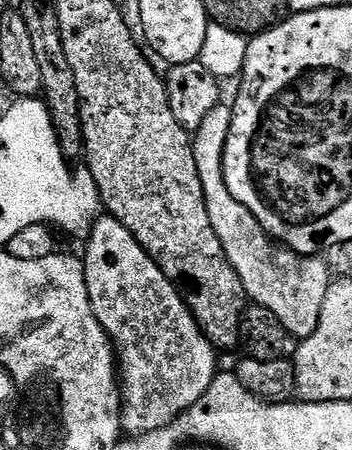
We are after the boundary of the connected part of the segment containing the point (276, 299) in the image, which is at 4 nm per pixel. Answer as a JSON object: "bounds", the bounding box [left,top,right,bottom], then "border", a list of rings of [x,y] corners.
{"bounds":[193,102,333,341],"border":[[[221,102],[193,134],[195,157],[197,158],[197,174],[201,174],[201,190],[205,190],[205,206],[209,210],[209,222],[213,222],[213,230],[217,230],[217,238],[221,238],[221,246],[241,282],[245,286],[248,297],[258,307],[277,314],[281,326],[285,326],[288,337],[296,341],[304,340],[313,330],[317,330],[317,322],[321,322],[321,305],[325,303],[325,290],[329,290],[333,273],[327,269],[326,259],[319,256],[299,256],[289,248],[274,241],[267,231],[259,225],[257,218],[241,202],[229,194],[229,186],[225,186],[225,170],[223,155],[225,142],[229,138],[229,128],[233,122],[232,105]]]}

